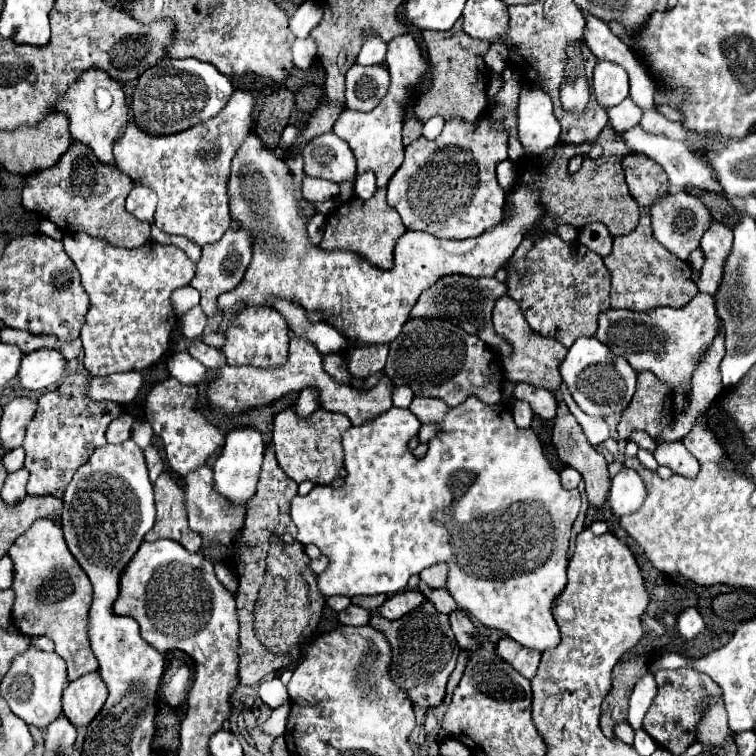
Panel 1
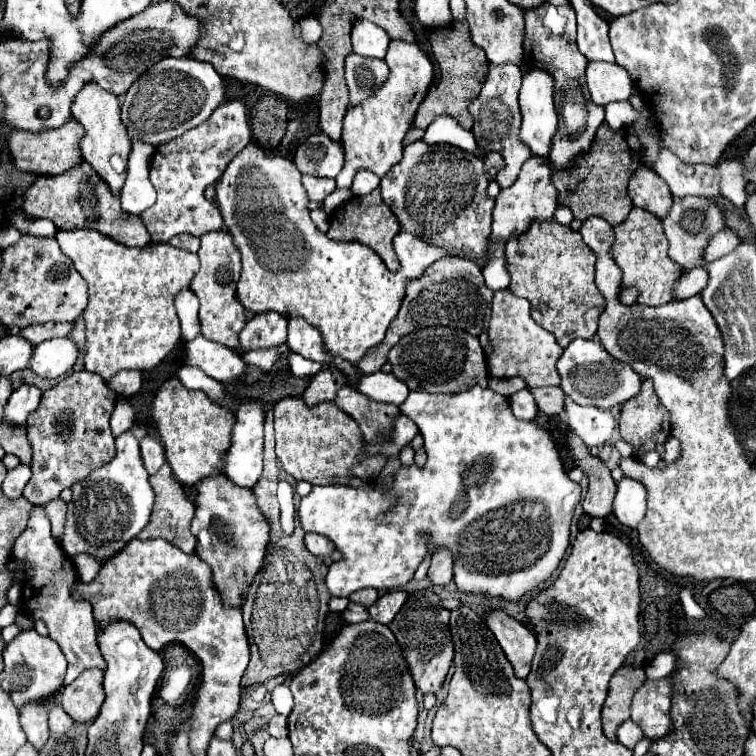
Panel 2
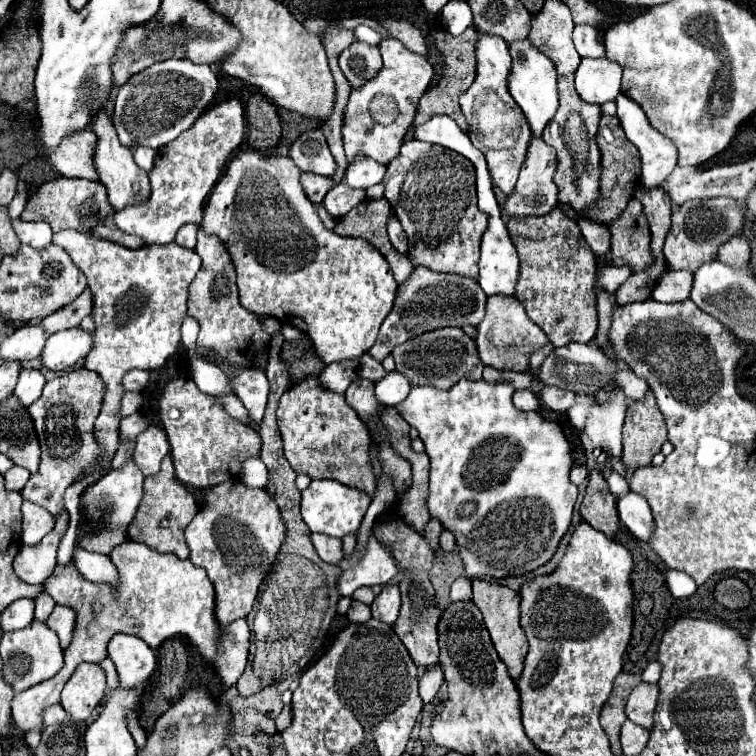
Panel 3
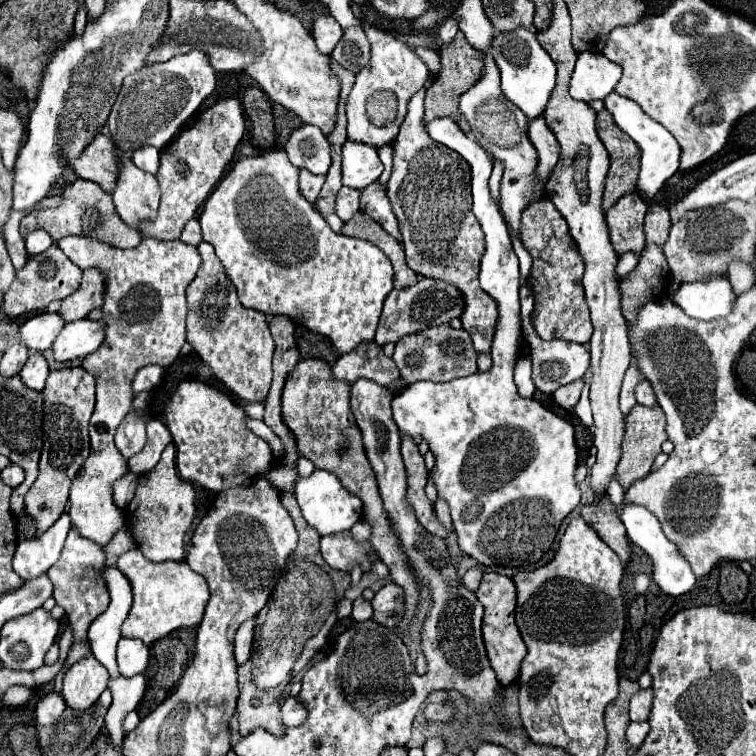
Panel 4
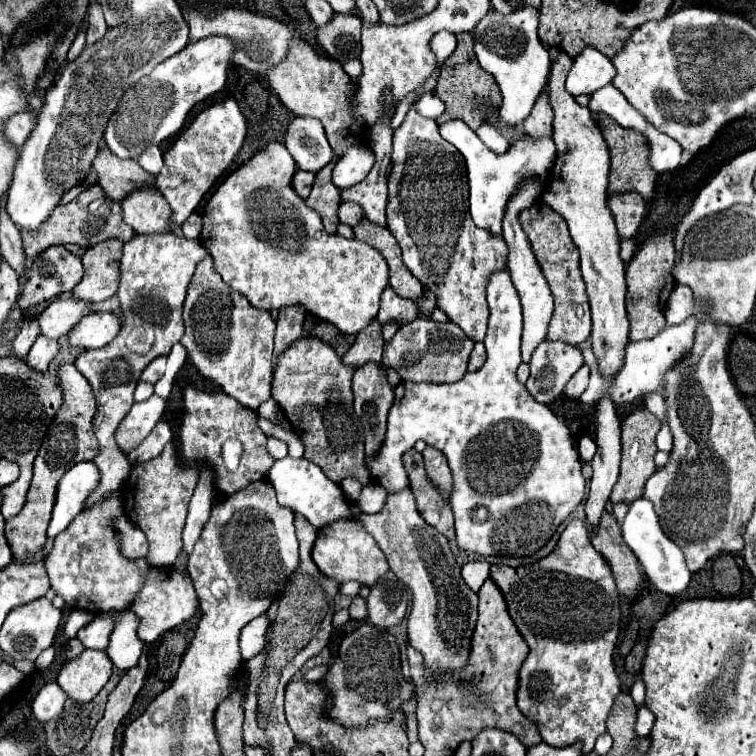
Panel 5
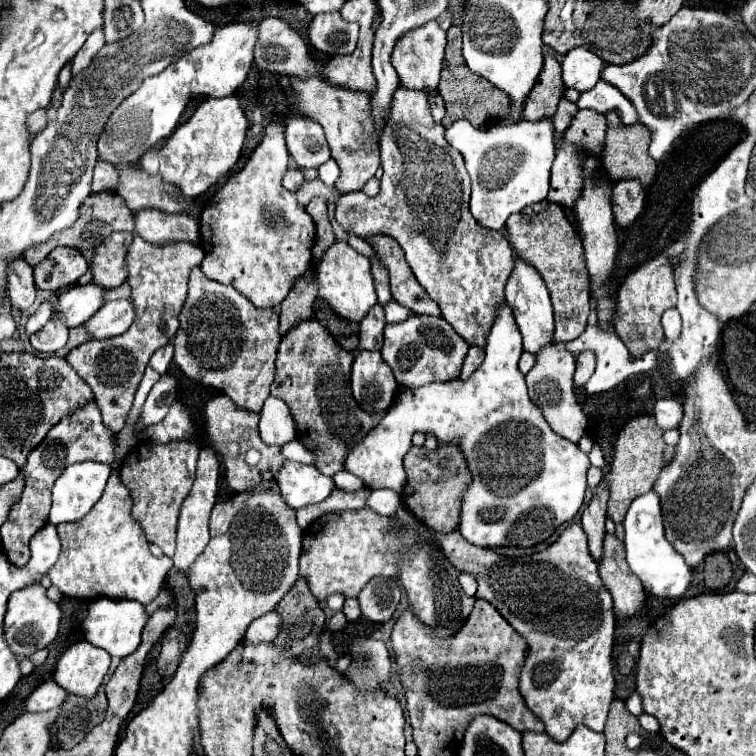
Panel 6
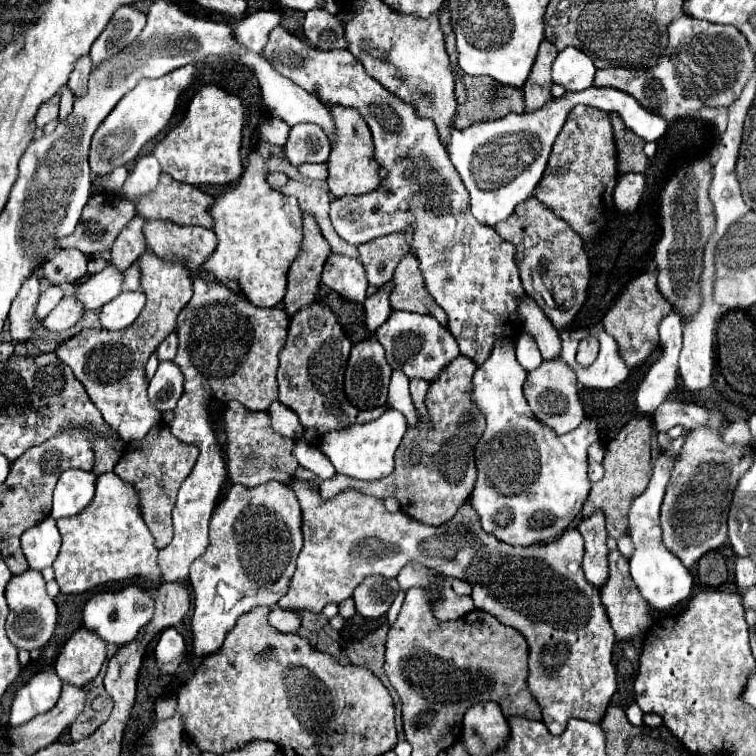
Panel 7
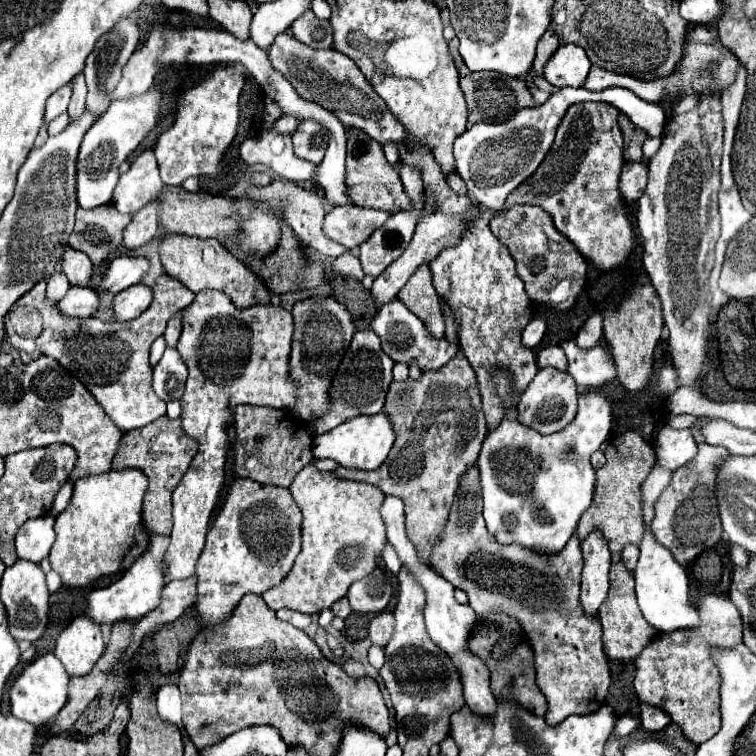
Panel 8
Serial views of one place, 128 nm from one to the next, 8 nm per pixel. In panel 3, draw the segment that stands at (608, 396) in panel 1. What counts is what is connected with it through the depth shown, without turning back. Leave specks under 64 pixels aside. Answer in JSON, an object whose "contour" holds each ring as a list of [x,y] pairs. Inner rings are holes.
{"contour":[[[568,344],[562,348],[554,348],[552,356],[548,356],[542,366],[540,374],[536,374],[544,386],[556,386],[572,390],[574,394],[594,394],[598,388],[606,386],[610,380],[616,380],[616,386],[624,390],[630,400],[640,400],[648,392],[648,382],[638,378],[630,368],[622,366],[616,358],[606,358],[606,354],[596,344]]]}

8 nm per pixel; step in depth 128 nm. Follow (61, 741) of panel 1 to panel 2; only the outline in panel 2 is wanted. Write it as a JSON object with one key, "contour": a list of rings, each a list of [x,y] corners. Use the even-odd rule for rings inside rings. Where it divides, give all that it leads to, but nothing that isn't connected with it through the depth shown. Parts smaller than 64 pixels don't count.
{"contour":[[[56,704],[56,706],[50,710],[50,714],[48,714],[48,724],[50,724],[50,732],[54,732],[54,734],[64,734],[64,732],[70,730],[72,718]]]}

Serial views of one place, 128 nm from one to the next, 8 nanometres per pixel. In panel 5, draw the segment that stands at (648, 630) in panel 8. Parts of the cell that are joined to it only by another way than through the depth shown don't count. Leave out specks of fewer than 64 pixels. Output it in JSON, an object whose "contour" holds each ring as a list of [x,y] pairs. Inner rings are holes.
{"contour":[[[604,512],[600,520],[598,532],[590,536],[592,546],[606,558],[608,566],[612,568],[612,576],[616,580],[616,588],[620,596],[636,596],[642,584],[642,572],[638,560],[632,558],[630,548],[622,540],[622,530],[614,516]]]}

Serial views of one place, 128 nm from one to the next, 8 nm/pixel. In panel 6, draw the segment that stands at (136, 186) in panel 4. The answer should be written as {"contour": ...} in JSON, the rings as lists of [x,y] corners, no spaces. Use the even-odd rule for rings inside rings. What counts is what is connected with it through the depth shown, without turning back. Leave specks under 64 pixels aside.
{"contour":[[[140,210],[134,214],[136,234],[144,240],[164,246],[168,242],[194,242],[198,244],[200,226],[198,220],[180,214],[164,214],[160,210]]]}

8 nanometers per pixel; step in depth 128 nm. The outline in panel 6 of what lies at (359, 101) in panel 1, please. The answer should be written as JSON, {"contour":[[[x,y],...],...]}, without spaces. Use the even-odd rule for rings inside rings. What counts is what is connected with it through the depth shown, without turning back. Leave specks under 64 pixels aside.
{"contour":[[[340,12],[316,14],[308,28],[310,44],[326,54],[348,54],[358,42],[358,24],[344,22]]]}

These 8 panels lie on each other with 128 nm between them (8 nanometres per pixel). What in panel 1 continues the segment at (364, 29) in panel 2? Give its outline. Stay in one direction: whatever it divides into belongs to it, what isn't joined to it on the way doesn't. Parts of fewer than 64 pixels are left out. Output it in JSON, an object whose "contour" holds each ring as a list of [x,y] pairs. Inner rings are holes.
{"contour":[[[376,34],[365,36],[364,44],[356,58],[358,64],[382,64],[385,61],[387,43]]]}

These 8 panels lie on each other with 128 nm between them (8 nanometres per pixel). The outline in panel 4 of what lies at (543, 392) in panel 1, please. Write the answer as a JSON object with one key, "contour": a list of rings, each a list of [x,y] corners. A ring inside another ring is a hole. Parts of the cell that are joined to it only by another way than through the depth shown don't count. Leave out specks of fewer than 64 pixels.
{"contour":[[[576,380],[572,384],[566,384],[566,386],[560,386],[552,396],[554,396],[554,402],[566,410],[574,408],[578,398],[580,398],[580,392],[582,392],[582,386],[584,386],[584,380]]]}

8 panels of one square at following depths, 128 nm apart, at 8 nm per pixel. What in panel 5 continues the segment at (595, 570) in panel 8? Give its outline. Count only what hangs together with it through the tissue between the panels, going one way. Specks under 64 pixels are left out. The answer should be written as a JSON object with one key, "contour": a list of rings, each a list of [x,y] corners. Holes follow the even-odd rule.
{"contour":[[[606,396],[598,402],[598,410],[596,410],[596,444],[598,444],[598,452],[592,458],[592,468],[594,468],[594,476],[590,480],[590,494],[588,500],[584,504],[586,510],[586,522],[592,530],[598,530],[600,526],[600,518],[604,512],[604,506],[610,498],[610,492],[618,480],[618,470],[620,470],[620,422],[614,410],[614,402]]]}

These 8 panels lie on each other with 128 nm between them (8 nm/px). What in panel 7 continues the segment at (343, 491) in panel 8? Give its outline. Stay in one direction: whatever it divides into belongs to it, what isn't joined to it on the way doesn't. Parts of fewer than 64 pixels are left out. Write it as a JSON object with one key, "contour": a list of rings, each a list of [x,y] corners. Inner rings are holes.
{"contour":[[[296,480],[292,490],[302,508],[302,534],[304,548],[296,562],[296,572],[290,582],[288,592],[280,598],[278,608],[294,612],[322,612],[330,602],[340,604],[350,598],[354,588],[366,576],[386,576],[396,578],[404,564],[416,560],[446,578],[460,578],[472,586],[472,600],[476,610],[484,610],[498,618],[502,624],[524,634],[530,646],[530,674],[528,686],[534,698],[540,702],[544,724],[552,734],[560,734],[566,728],[570,718],[582,718],[590,722],[600,722],[612,694],[616,692],[616,670],[612,666],[612,648],[614,648],[614,630],[608,622],[608,616],[600,604],[600,592],[588,586],[582,572],[584,540],[576,528],[568,528],[558,540],[540,546],[510,546],[492,538],[480,526],[476,510],[472,510],[470,500],[466,500],[460,510],[436,530],[426,524],[408,518],[404,512],[388,512],[384,500],[360,494],[358,490],[344,490],[336,498],[322,500],[316,494],[316,488],[308,480]]]}

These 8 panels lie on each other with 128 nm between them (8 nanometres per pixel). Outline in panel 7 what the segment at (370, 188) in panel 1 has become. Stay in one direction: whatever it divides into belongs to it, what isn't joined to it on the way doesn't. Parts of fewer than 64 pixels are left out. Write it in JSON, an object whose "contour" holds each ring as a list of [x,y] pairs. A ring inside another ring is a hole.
{"contour":[[[304,164],[304,166],[296,166],[296,168],[298,168],[298,172],[300,172],[302,176],[312,178],[312,180],[316,180],[316,178],[326,180],[326,176],[328,176],[326,164]]]}

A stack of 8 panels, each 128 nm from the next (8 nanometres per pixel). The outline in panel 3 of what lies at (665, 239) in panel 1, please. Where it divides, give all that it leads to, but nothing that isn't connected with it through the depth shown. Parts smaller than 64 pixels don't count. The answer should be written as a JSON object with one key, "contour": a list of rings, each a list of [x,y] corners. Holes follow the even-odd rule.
{"contour":[[[710,198],[710,200],[690,200],[672,214],[672,226],[664,242],[664,256],[670,270],[696,272],[702,264],[716,260],[716,250],[728,238],[742,236],[744,228],[744,208],[734,198]]]}

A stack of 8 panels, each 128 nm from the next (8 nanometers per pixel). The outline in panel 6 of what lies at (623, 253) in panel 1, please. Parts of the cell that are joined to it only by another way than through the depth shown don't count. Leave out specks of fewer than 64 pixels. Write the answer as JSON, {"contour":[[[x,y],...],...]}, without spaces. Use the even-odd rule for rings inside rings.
{"contour":[[[622,180],[612,184],[612,212],[618,226],[628,226],[644,208],[644,188],[640,180]]]}

